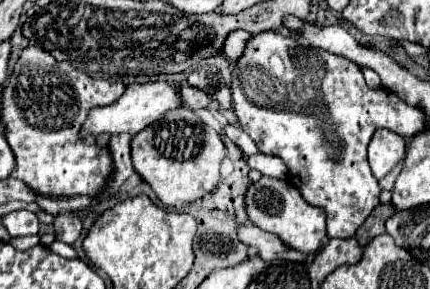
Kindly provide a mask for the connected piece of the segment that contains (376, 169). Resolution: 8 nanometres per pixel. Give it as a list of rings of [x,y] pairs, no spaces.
[[[379,129],[369,143],[369,165],[377,179],[383,179],[403,157],[407,151],[407,139],[389,131]]]

